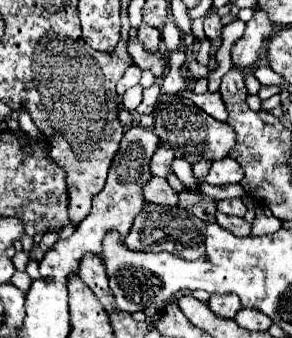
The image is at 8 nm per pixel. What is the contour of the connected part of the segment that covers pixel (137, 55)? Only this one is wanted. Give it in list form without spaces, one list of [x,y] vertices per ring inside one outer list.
[[[138,40],[128,42],[128,52],[130,52],[130,56],[132,56],[132,60],[134,60],[134,64],[136,64],[138,68],[152,70],[156,78],[160,78],[160,76],[164,74],[166,64],[164,64],[164,60],[162,60],[162,54],[160,54],[160,52],[156,52],[156,54],[146,52],[146,50],[144,50],[144,46],[142,46]]]

